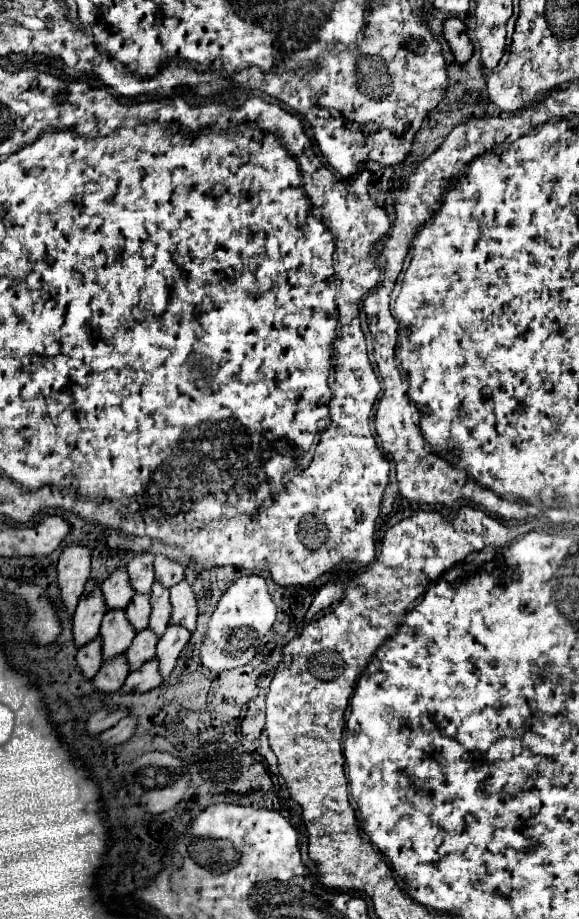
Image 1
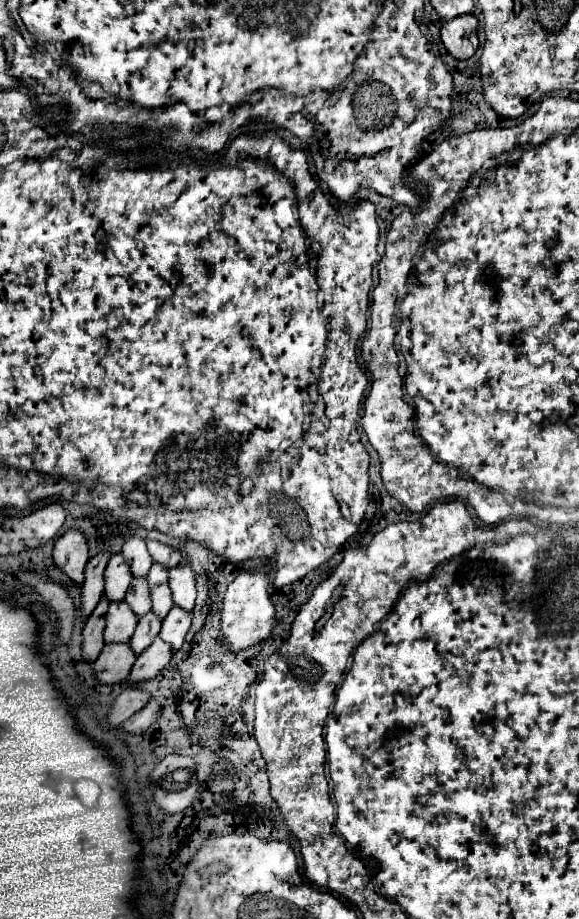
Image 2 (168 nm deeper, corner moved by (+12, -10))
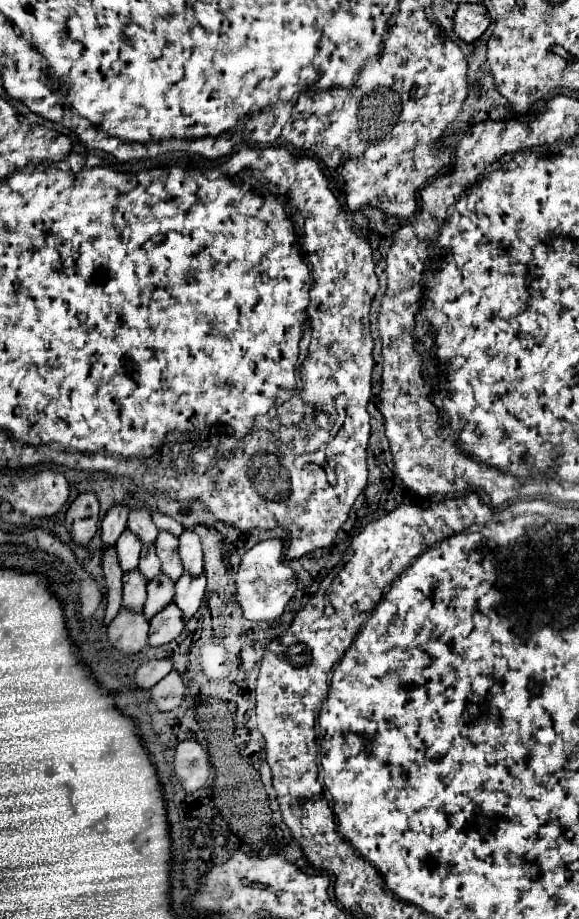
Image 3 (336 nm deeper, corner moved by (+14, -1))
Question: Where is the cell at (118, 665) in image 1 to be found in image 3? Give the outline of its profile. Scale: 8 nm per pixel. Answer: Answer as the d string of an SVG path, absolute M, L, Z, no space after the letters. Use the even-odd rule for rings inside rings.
M120 609L116 619L108 625L108 643L124 655L136 655L146 647L148 621L142 613Z

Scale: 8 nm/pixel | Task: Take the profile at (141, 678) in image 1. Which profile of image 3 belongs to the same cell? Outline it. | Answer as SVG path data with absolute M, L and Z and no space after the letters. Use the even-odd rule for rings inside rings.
M170 603L166 609L162 609L158 615L150 619L150 637L148 637L148 647L162 647L180 637L184 629L182 621L182 611L174 603Z

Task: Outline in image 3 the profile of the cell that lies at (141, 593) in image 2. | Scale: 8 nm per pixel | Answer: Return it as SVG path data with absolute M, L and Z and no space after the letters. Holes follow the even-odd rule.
M144 547L140 553L140 563L138 569L142 569L142 577L146 577L146 581L152 581L158 573L160 573L160 561L156 557L154 547Z

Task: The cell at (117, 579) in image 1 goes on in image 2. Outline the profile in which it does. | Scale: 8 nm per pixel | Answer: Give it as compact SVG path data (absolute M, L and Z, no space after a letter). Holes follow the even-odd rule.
M114 554L110 564L108 564L108 570L106 570L106 590L104 590L104 594L108 594L110 600L124 598L132 578L134 578L132 570L126 564L124 556L122 554Z

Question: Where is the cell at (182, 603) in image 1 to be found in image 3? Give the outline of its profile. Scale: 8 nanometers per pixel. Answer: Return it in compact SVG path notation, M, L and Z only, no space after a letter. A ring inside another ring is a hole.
M184 531L180 535L178 555L182 561L184 573L194 573L194 577L202 573L202 545L200 545L198 535L194 535L192 531Z

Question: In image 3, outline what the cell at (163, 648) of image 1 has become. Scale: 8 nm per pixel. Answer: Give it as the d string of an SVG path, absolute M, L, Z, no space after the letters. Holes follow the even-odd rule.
M184 573L178 583L174 585L174 603L178 603L178 609L182 611L182 619L188 621L200 607L202 597L206 591L206 577L204 573L198 579L192 579L188 573Z

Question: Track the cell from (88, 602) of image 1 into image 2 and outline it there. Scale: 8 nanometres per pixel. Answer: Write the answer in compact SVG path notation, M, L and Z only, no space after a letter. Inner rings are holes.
M100 552L94 558L90 558L86 564L86 580L82 584L84 616L88 616L96 608L96 602L100 600L100 596L104 592L104 570L106 570L110 558L112 558L110 552Z

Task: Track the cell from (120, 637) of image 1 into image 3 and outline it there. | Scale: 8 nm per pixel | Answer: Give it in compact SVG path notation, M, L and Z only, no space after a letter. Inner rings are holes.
M138 569L124 573L122 583L122 609L142 609L146 601L146 581Z

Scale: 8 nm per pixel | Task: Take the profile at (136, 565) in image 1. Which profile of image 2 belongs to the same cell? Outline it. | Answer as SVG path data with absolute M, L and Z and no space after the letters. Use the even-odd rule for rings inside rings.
M128 538L122 546L122 554L128 558L128 564L132 566L134 576L148 576L148 570L152 566L152 556L146 548L146 540L144 538Z

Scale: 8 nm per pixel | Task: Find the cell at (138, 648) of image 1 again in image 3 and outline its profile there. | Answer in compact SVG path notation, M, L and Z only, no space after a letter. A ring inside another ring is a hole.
M162 573L148 583L148 599L146 599L144 611L142 611L142 613L146 613L148 619L152 619L156 613L160 613L172 601L172 597L174 597L172 585L174 583L168 581L168 577Z

